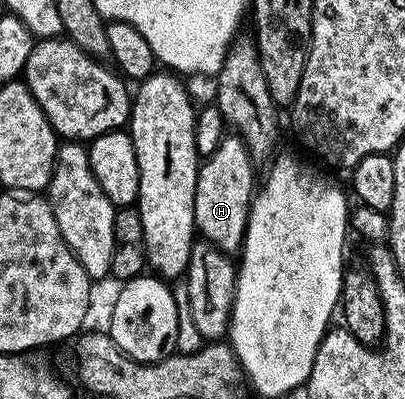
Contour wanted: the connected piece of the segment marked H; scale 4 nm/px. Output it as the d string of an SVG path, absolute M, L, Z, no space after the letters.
M230 133L222 138L220 145L216 145L212 154L205 156L204 162L198 168L196 197L194 198L194 225L197 234L205 242L216 245L227 253L241 252L242 240L246 238L246 222L250 219L250 205L256 194L256 179L254 183L252 166L254 165L244 141Z

